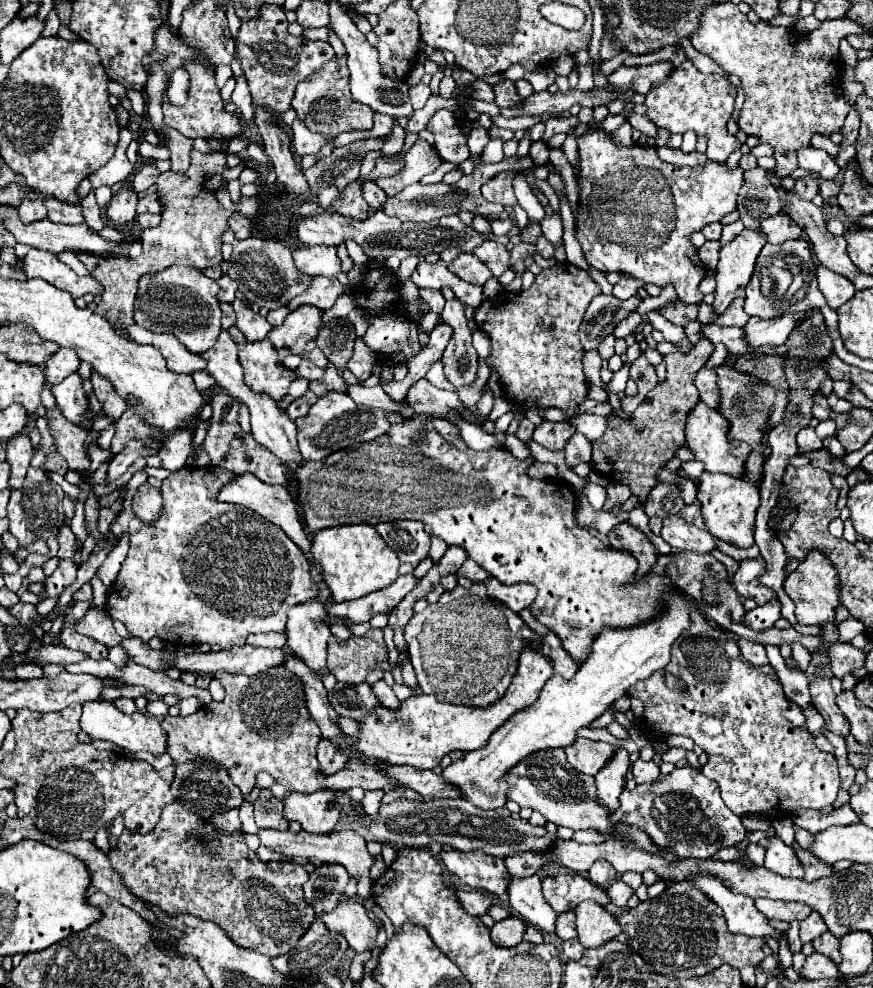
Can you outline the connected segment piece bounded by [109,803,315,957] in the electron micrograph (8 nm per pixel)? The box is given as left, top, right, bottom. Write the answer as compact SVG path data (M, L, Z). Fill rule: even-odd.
M181 803L165 805L161 821L147 835L131 833L129 829L125 829L123 835L117 839L117 845L109 851L111 865L117 867L125 885L143 901L155 905L163 913L171 917L187 913L205 921L213 921L223 927L237 945L245 949L255 949L269 957L285 955L297 945L299 937L303 937L303 931L307 931L315 921L315 911L311 909L311 905L307 905L303 897L303 885L307 883L309 871L305 871L303 865L297 863L265 863L249 857L259 855L255 851L249 851L247 843L243 841L241 829L235 833L215 833L215 829L209 827L207 819L187 811ZM201 823L203 843L199 841ZM191 837L197 837L197 843L189 843Z

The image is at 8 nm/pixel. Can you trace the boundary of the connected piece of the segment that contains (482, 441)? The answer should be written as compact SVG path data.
M455 421L455 425L459 427L463 441L475 451L485 451L485 449L491 449L491 447L503 447L503 445L497 445L497 439L493 435L483 433L481 425L473 425L469 421L467 423L465 421Z

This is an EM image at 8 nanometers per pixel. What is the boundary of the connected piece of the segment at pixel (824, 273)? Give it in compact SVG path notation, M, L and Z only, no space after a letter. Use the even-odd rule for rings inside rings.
M817 267L817 279L819 289L833 311L837 311L843 303L847 303L855 295L855 287L851 285L851 281L847 281L847 277L831 273L827 267Z

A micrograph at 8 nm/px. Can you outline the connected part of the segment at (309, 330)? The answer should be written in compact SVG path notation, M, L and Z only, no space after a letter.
M301 305L285 317L285 323L281 327L273 327L269 331L269 339L281 359L291 353L303 355L305 343L317 337L323 313L325 311L315 305Z

